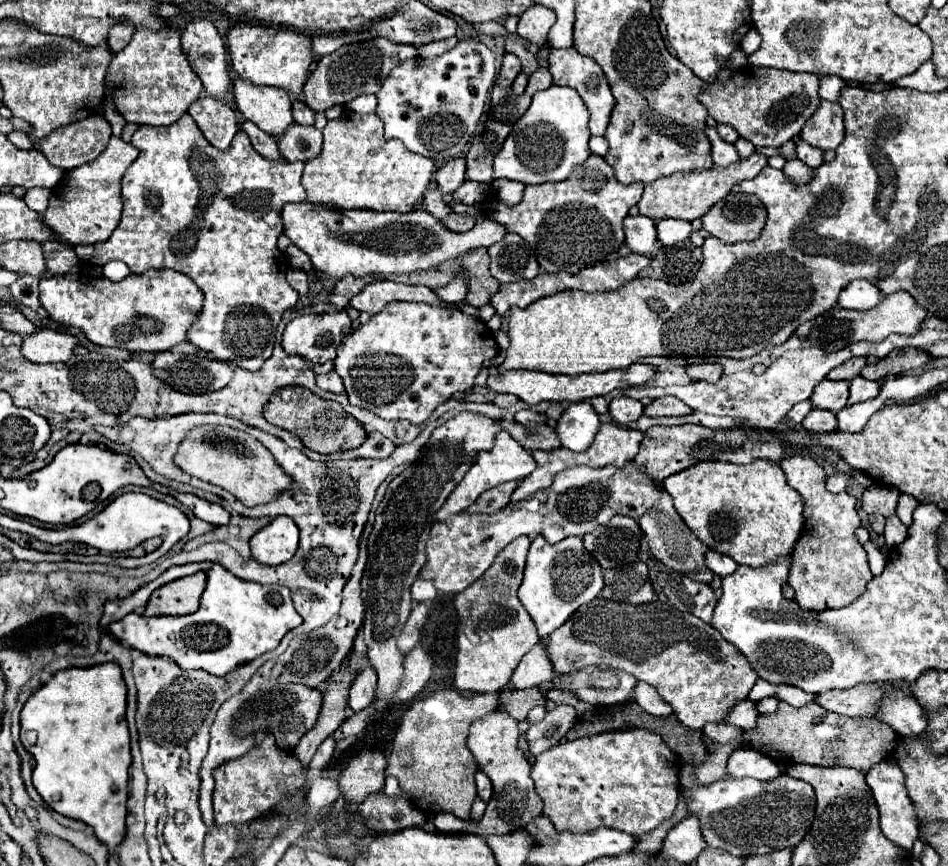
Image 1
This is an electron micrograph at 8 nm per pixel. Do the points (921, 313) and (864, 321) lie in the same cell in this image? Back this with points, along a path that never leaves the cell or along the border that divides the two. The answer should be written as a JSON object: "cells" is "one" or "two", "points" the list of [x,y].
{"cells":"one","points":[[892,318]]}

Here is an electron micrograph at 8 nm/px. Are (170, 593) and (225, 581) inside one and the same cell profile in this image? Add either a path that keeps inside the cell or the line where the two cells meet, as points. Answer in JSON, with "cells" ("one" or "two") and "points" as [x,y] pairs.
{"cells":"two","points":[[166,583],[200,571],[206,572],[207,583],[200,599],[199,609],[194,614],[183,615]]}

